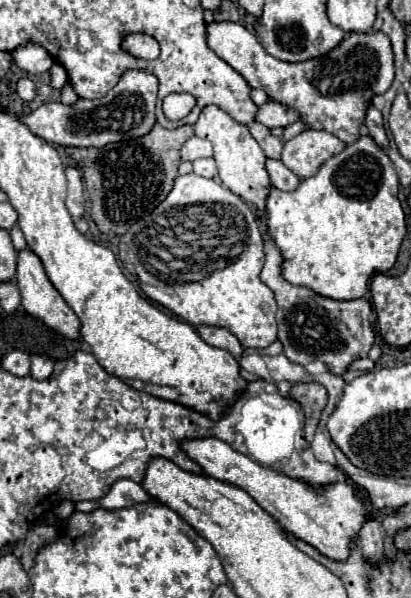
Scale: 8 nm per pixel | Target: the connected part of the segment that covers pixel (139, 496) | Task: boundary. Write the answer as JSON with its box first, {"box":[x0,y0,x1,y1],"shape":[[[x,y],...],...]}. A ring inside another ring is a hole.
{"box":[76,480,156,512],"shape":[[[120,480],[114,482],[110,492],[100,498],[100,500],[90,500],[90,502],[78,502],[76,510],[80,512],[92,512],[98,508],[104,510],[120,510],[120,508],[128,508],[140,502],[154,502],[156,498],[152,498],[140,484],[132,482],[132,480]]]}

